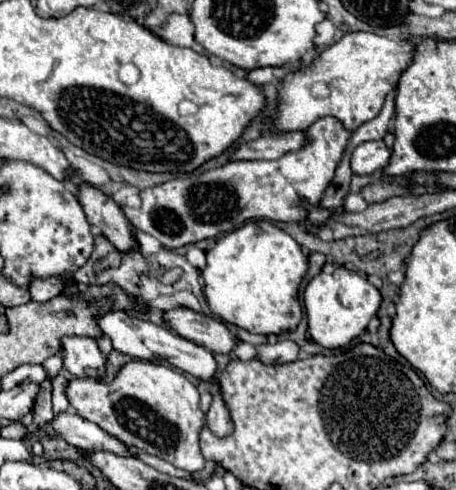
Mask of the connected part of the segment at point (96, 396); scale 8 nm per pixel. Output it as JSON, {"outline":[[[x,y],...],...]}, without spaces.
{"outline":[[[147,360],[127,362],[113,382],[77,378],[69,382],[67,398],[79,416],[151,456],[171,462],[175,468],[199,472],[205,458],[199,448],[199,432],[205,428],[205,412],[199,408],[199,392],[181,372]]]}

